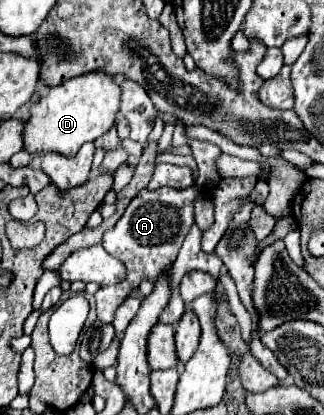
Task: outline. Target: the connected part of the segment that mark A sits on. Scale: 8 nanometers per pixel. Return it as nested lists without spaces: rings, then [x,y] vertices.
[[[196,187],[188,189],[142,189],[126,207],[124,215],[116,223],[114,229],[108,229],[102,239],[102,247],[116,259],[120,259],[126,265],[126,279],[114,287],[100,289],[96,297],[96,309],[98,319],[102,323],[112,323],[116,309],[130,297],[132,291],[140,287],[140,283],[156,281],[160,273],[170,267],[182,247],[182,241],[194,223],[194,199],[196,199]]]

